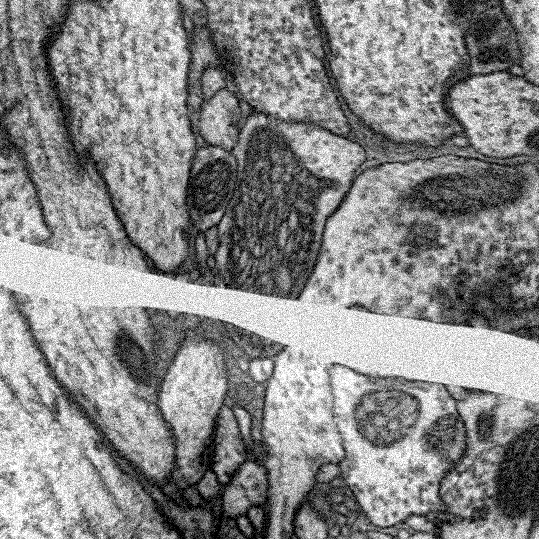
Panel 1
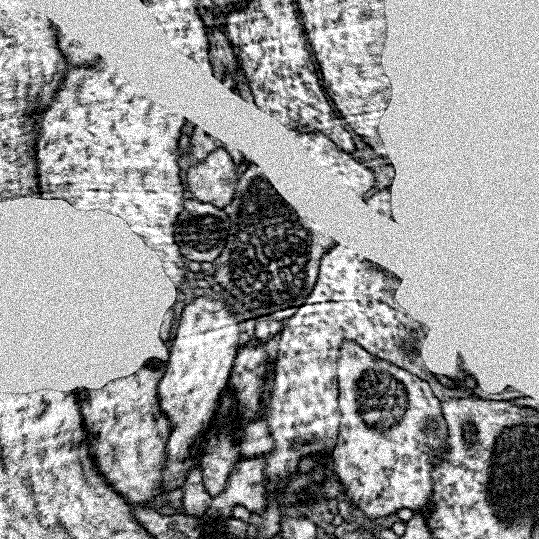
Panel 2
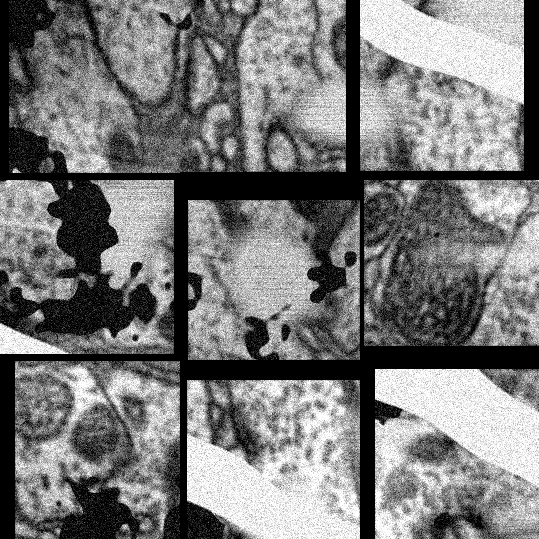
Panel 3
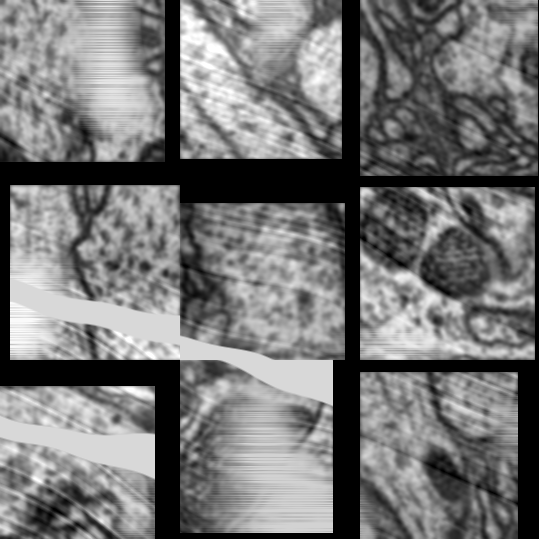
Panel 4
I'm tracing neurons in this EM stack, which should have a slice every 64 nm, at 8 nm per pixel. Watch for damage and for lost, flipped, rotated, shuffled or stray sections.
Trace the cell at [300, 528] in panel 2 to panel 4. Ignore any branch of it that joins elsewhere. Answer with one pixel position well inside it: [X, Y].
[474, 140]

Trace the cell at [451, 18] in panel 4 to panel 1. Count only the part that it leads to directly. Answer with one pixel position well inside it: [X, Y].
[260, 370]

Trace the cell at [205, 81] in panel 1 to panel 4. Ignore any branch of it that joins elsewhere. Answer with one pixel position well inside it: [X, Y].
[215, 300]

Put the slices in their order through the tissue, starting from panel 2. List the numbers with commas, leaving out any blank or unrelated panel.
2, 1, 3, 4

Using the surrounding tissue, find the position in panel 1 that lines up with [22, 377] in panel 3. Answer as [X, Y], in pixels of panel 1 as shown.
[368, 389]

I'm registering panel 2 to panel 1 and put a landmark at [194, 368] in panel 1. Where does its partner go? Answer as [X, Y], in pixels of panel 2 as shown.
[198, 344]

